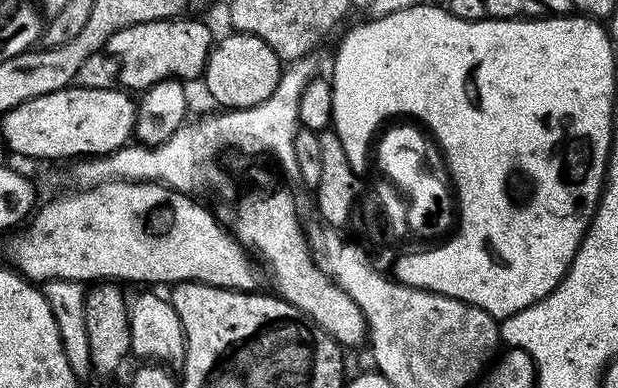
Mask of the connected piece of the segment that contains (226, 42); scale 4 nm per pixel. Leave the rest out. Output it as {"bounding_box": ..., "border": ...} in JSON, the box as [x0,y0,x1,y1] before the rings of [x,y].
{"bounding_box":[201,33,284,111],"border":[[[230,33],[216,42],[207,55],[207,67],[201,76],[201,83],[207,86],[211,99],[223,109],[244,111],[247,107],[261,105],[277,89],[284,64],[256,35]]]}

